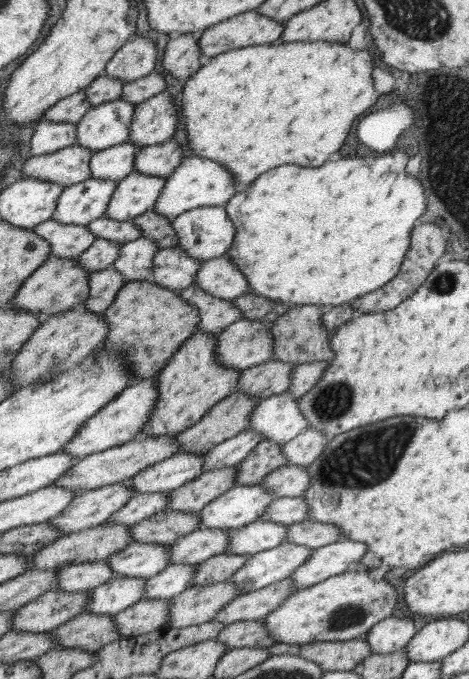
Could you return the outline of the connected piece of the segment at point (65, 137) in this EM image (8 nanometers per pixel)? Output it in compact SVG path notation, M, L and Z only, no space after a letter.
M40 120L30 138L30 154L32 157L46 155L74 145L77 142L76 127L77 124L71 122Z

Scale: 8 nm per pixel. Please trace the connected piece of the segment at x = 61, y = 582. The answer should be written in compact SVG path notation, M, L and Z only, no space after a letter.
M105 559L70 565L57 570L56 589L68 593L88 591L114 576Z

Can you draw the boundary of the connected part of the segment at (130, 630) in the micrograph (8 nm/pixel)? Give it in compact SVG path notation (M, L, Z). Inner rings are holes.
M142 598L113 615L115 629L122 638L140 636L166 626L170 598Z

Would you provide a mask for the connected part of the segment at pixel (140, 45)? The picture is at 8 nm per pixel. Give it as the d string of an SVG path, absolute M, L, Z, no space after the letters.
M135 35L126 41L105 66L104 74L124 83L155 72L158 50L151 39Z

